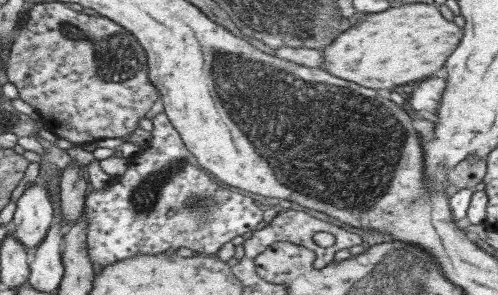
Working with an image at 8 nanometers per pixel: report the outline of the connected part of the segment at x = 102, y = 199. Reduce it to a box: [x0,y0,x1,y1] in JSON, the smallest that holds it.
[84,113,264,267]

